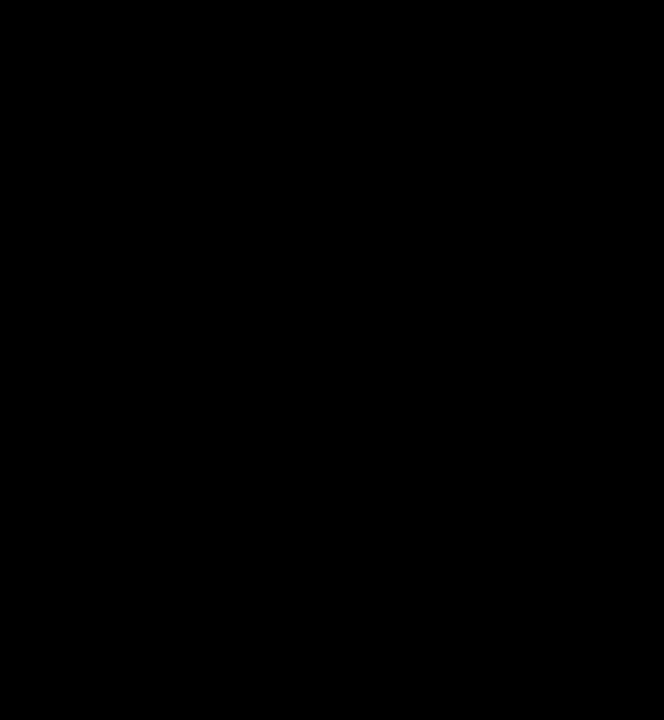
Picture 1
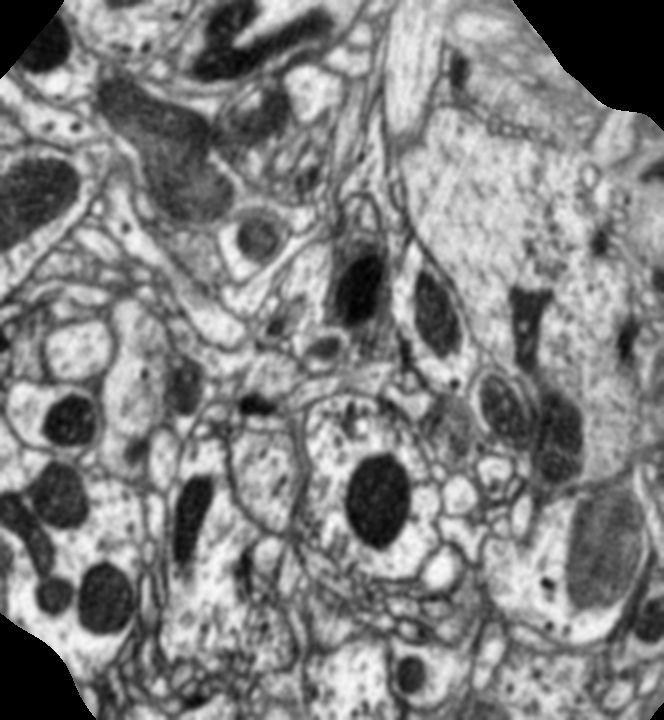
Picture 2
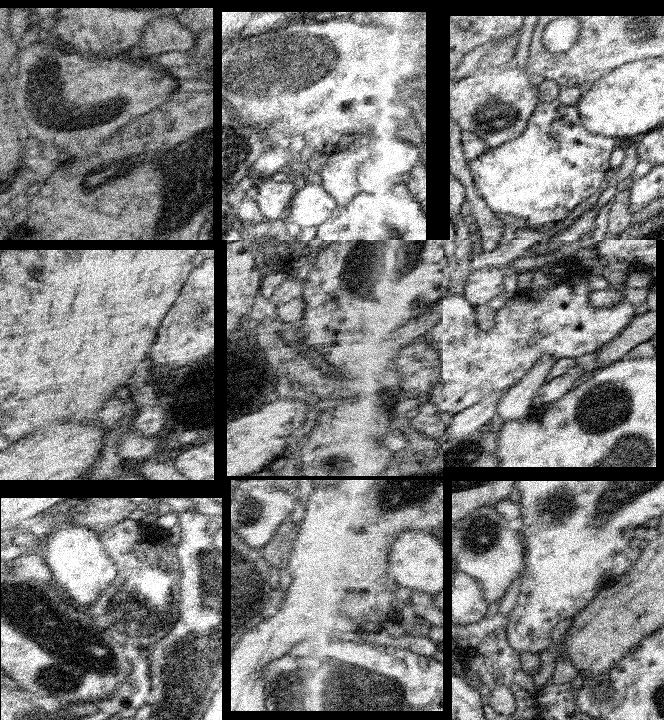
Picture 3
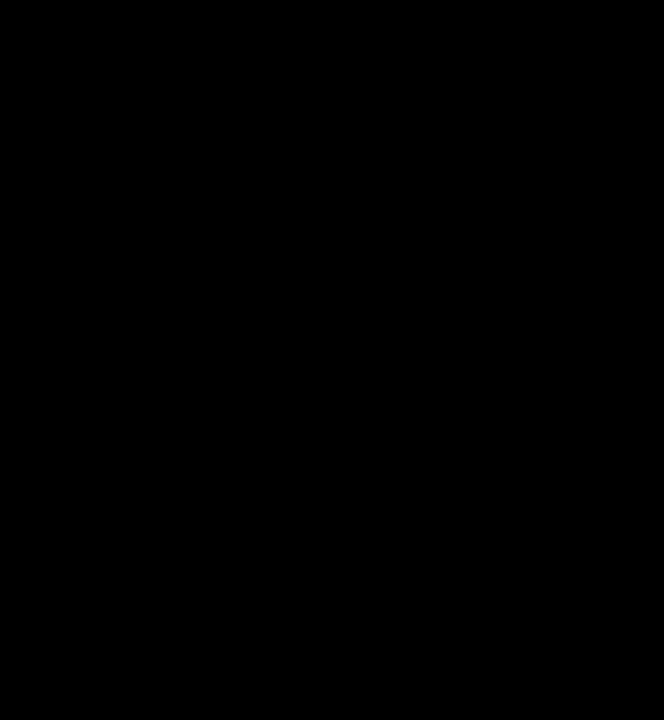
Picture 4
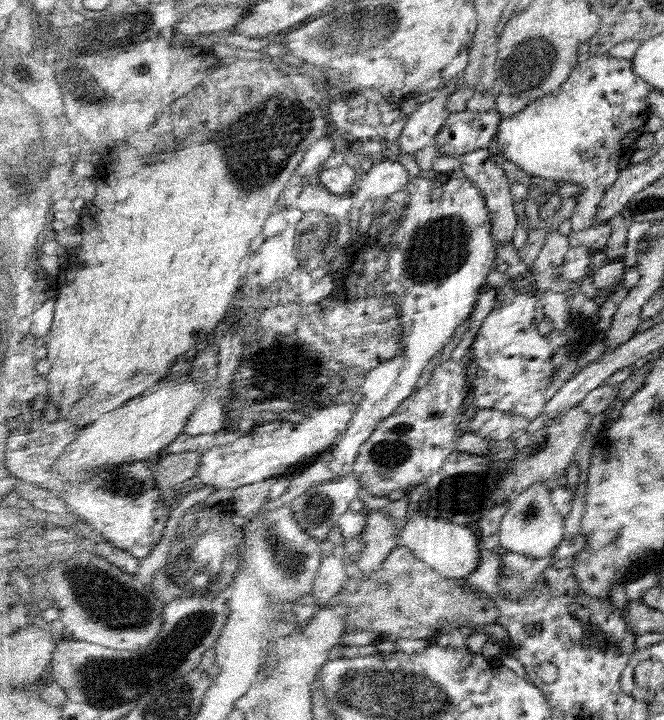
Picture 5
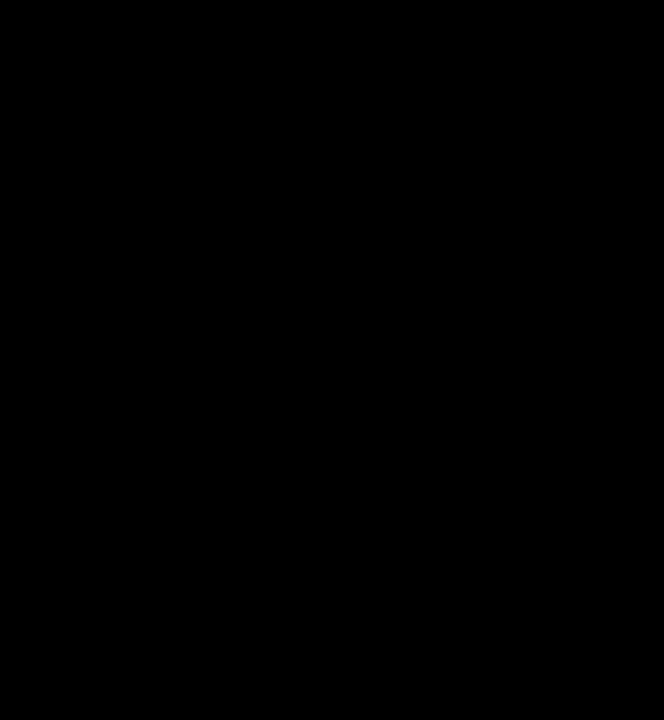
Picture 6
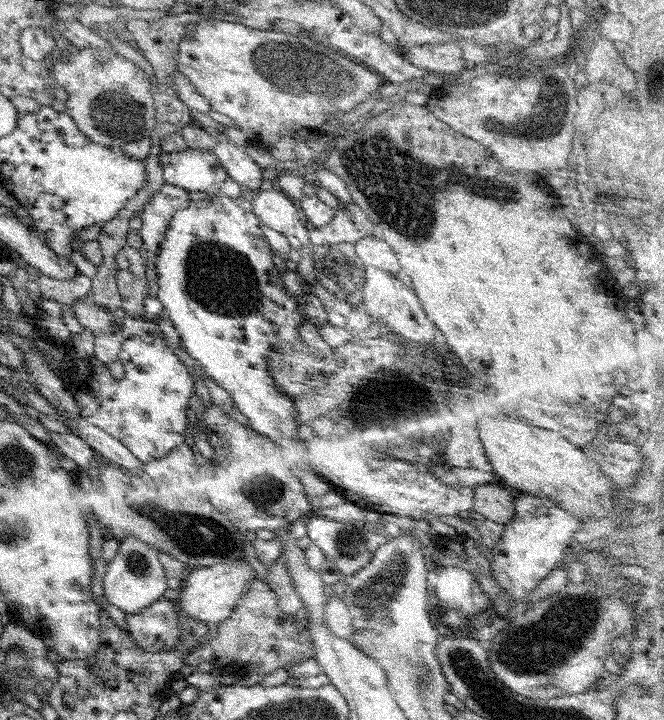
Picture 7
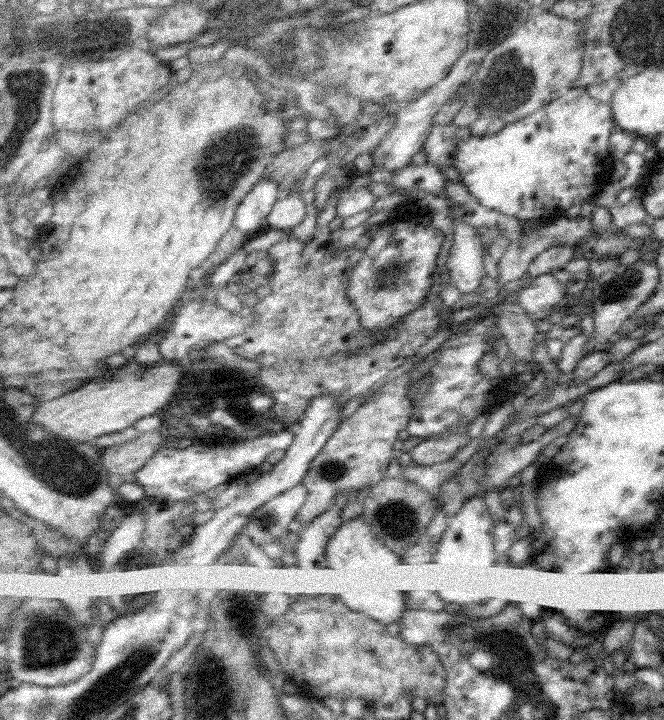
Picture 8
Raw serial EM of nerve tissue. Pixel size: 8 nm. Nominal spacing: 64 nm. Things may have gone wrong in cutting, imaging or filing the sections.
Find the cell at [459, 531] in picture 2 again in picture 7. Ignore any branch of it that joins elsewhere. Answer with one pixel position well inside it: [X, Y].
[239, 168]

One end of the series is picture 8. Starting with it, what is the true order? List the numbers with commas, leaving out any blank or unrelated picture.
8, 5, 7, 3, 2

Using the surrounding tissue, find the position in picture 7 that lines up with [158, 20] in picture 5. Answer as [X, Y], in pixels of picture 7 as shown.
[479, 55]

